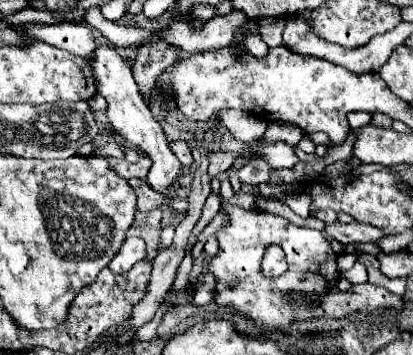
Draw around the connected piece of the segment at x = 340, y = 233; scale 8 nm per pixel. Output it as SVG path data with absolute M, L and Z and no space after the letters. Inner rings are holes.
M337 221L335 225L327 225L327 233L343 245L347 245L347 243L369 243L369 241L375 243L387 235L383 229L367 225L367 223L359 223L359 221L353 221L349 225L343 225Z

